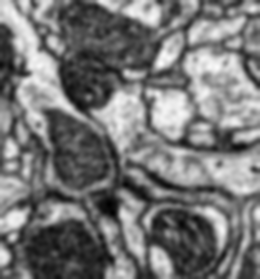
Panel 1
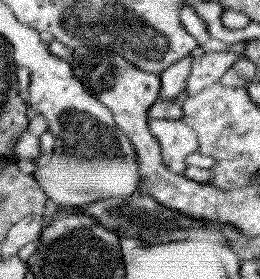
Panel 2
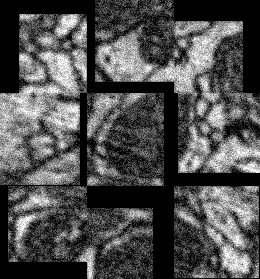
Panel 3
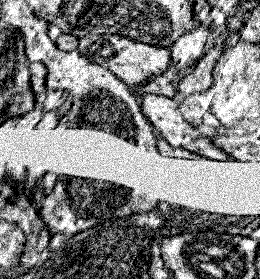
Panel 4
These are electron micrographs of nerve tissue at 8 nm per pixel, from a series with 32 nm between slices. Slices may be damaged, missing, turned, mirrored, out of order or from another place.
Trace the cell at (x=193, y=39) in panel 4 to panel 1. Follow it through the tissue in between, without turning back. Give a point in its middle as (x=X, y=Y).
(x=170, y=50)

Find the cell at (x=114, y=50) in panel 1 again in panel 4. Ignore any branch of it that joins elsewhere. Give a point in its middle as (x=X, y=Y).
(x=85, y=1)

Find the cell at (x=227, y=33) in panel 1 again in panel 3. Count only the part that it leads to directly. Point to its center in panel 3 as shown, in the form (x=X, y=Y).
(x=58, y=67)

